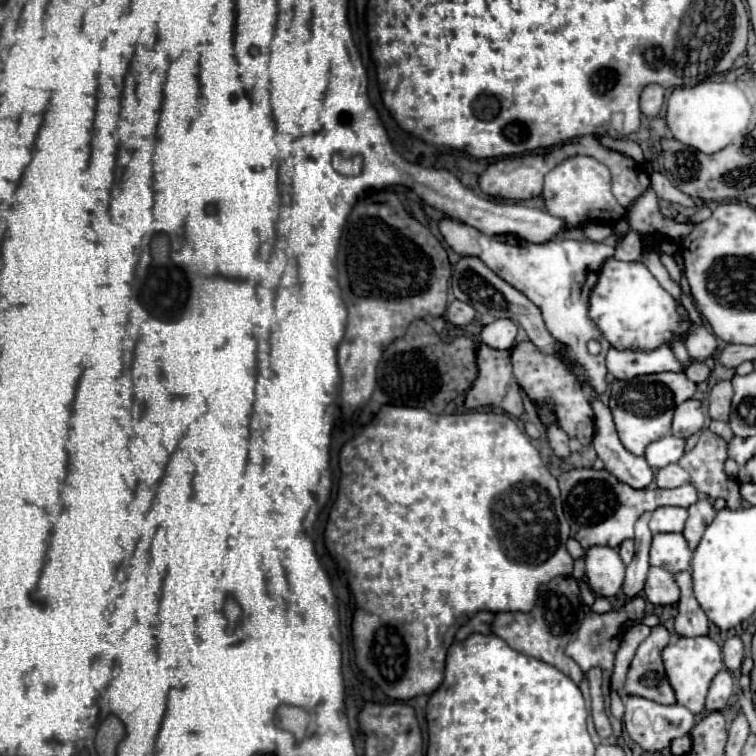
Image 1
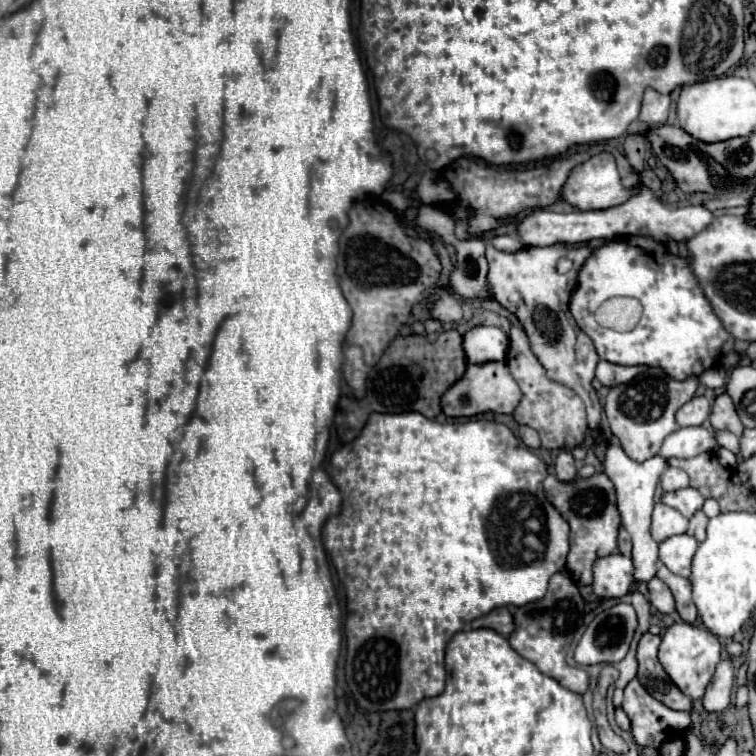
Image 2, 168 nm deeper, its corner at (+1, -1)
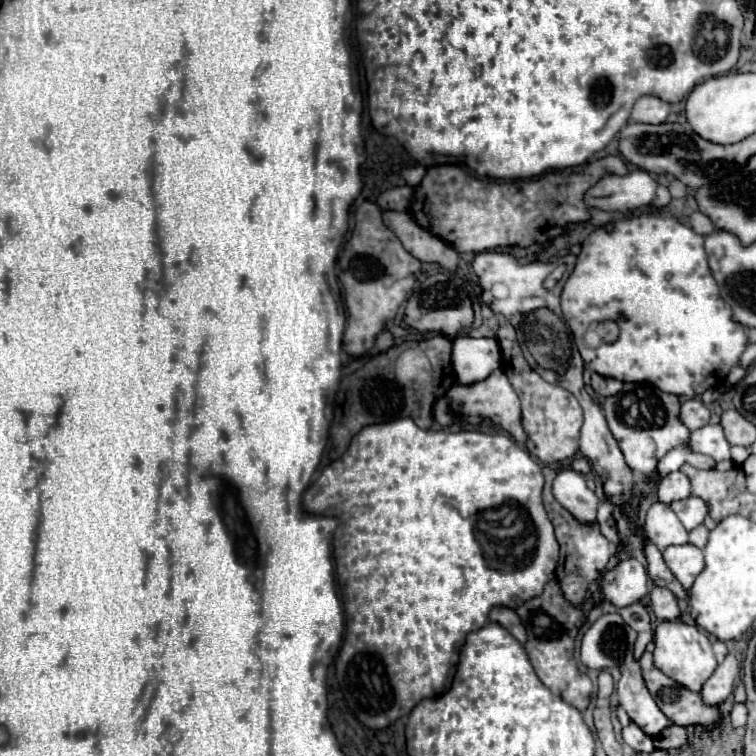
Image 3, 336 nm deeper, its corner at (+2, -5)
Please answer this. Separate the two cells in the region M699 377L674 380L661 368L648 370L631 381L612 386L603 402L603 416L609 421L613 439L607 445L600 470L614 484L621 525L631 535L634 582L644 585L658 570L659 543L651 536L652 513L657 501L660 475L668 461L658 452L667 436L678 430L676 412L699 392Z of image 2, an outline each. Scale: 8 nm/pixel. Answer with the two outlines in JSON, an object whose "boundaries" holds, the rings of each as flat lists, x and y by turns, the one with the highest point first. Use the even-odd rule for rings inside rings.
{"boundaries":[[[648,367,631,381,612,386,604,398,603,416,609,421,613,440,636,462,658,455,665,438,678,430,676,412,695,397,697,388,700,389,699,377,674,380,656,367]],[[613,439,607,445,603,463,600,464,600,470,604,471,610,482,614,484,621,525,631,535,634,569,632,576,634,576,634,582,640,585,649,582,658,570,659,543,651,536,650,527,653,509,658,496,657,494,653,498,655,496,655,488,658,492,660,475,662,475,663,469,667,465,668,461,659,455,652,456,643,462,636,462,630,456,627,456,621,445]]]}

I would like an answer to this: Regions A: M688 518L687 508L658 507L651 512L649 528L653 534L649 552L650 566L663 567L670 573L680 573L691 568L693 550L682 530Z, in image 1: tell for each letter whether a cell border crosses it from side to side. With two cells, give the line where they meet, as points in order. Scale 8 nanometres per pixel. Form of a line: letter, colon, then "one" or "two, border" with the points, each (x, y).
A: two, border (681, 533), (659, 532), (653, 534)

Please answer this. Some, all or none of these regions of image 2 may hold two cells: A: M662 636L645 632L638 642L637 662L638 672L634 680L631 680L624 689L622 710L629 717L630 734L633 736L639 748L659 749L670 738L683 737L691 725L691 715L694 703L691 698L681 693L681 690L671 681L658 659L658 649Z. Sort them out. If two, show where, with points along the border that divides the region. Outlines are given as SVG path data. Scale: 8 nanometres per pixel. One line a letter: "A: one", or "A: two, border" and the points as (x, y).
A: two, border (636, 676), (638, 681), (656, 699), (673, 709), (689, 710), (691, 712)

